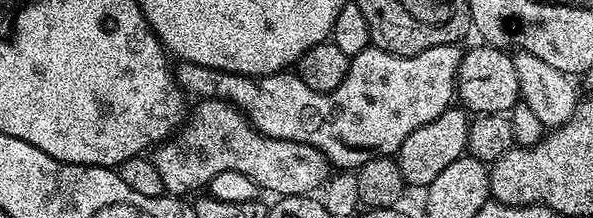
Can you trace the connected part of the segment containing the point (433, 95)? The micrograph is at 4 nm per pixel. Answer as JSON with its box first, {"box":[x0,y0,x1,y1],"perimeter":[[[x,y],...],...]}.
{"box":[175,44,462,172],"perimeter":[[[457,44],[427,48],[415,56],[395,56],[370,48],[353,57],[347,80],[330,94],[311,92],[296,72],[252,78],[181,62],[175,77],[186,95],[230,102],[263,136],[311,144],[311,148],[323,152],[330,167],[342,166],[353,172],[372,158],[396,155],[415,128],[431,124],[454,105],[462,53]]]}

